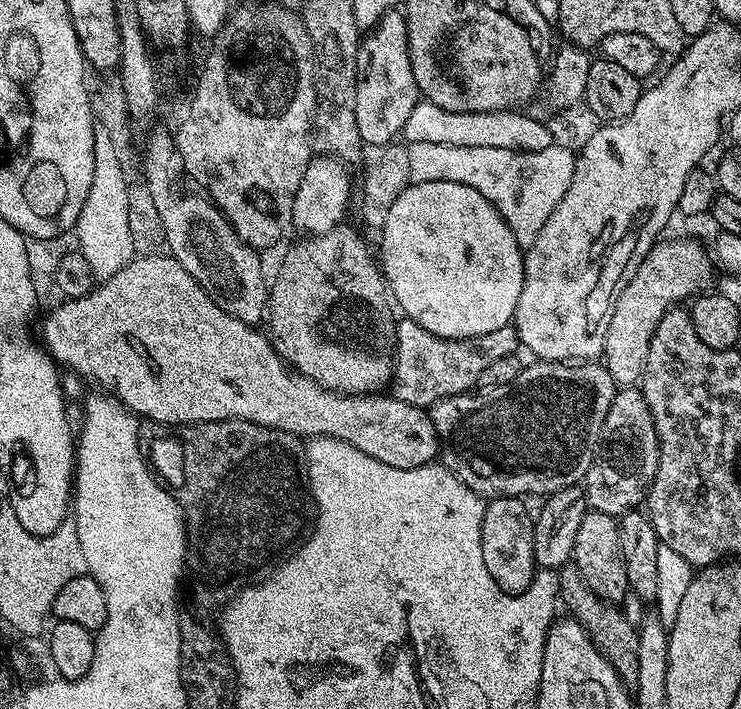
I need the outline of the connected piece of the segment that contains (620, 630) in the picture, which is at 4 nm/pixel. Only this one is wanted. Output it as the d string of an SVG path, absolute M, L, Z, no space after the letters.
M565 566L559 569L560 576L560 600L568 607L567 615L577 620L586 630L588 637L598 646L598 650L614 666L614 670L620 676L625 686L635 685L638 678L638 628L635 623L628 621L626 613L620 609L619 603L604 600L590 586L586 586L586 578L575 566Z

